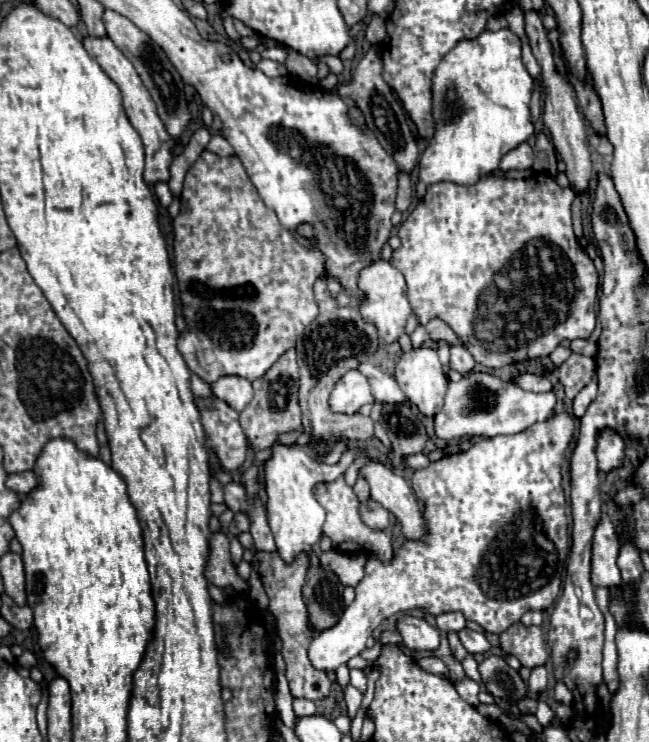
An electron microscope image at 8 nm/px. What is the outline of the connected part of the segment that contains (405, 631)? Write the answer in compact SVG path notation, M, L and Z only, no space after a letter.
M398 618L396 632L402 636L402 642L414 652L432 652L440 646L440 632L422 618Z

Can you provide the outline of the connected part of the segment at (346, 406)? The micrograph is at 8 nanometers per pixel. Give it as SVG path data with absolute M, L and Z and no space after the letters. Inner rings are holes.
M358 370L346 372L336 382L336 388L332 390L332 396L328 400L332 412L340 414L356 414L358 408L368 402L374 402L374 396L370 392L368 380Z

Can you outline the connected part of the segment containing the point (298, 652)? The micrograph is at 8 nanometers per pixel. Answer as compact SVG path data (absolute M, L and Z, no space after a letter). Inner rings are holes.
M256 552L256 560L258 562L254 562L254 566L256 566L258 574L262 576L262 584L270 598L268 610L278 620L278 636L282 640L282 656L286 662L286 678L288 678L292 696L306 698L306 700L326 698L330 694L332 682L328 680L326 672L316 672L316 668L312 668L312 662L308 660L308 644L312 642L314 632L308 624L308 610L302 600L302 586L304 586L306 570L310 566L310 554L298 556L292 564L286 564L276 552L274 554Z

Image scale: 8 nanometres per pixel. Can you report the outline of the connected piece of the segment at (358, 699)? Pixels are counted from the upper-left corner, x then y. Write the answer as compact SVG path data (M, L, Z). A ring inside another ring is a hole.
M346 686L344 700L346 700L346 704L348 704L348 716L354 718L354 716L356 716L356 708L358 708L358 704L362 704L362 694L360 694L354 686Z

